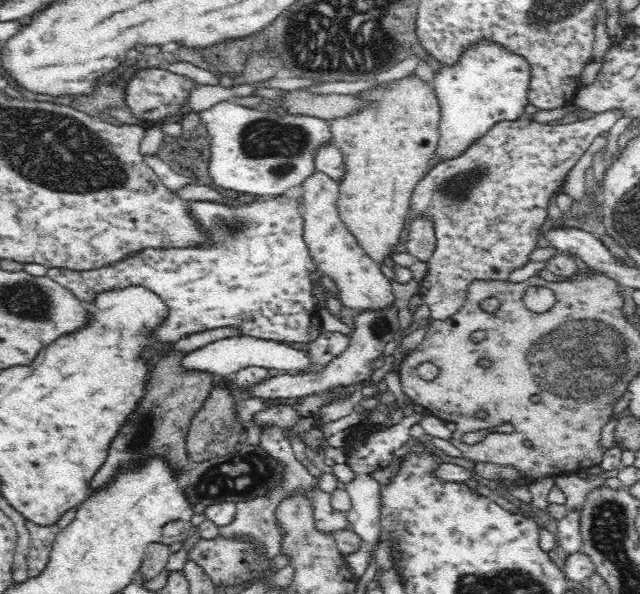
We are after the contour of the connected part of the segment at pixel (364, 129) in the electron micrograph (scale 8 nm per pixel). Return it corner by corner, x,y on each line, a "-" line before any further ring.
415,74
392,82
384,82
378,88
374,87
358,94
358,98
361,102
365,102
360,110
329,121
332,136
335,138
333,144
342,151
347,166
345,179
338,184
341,191
337,207
340,218
354,234
366,254
374,262
382,263
390,253
390,249
399,242
406,218
410,215
411,197
415,186
426,174
436,156
435,152
441,137
439,131
441,107
433,83

